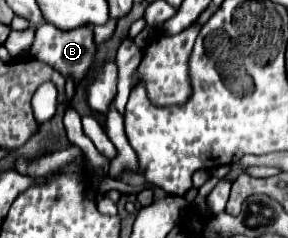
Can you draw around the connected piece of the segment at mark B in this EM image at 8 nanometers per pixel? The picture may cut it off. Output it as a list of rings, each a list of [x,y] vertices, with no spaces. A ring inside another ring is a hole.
[[[43,23],[37,27],[31,55],[35,59],[55,67],[65,79],[73,77],[73,81],[77,85],[87,77],[87,71],[91,69],[93,59],[97,55],[97,43],[95,43],[95,35],[93,35],[93,27],[75,27],[75,31],[59,31],[59,27],[53,27],[51,23]]]

